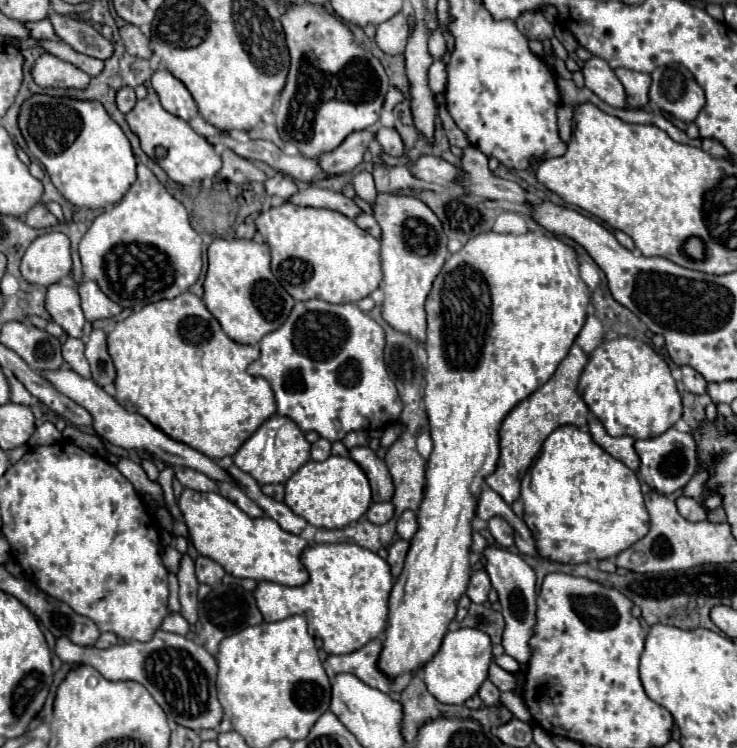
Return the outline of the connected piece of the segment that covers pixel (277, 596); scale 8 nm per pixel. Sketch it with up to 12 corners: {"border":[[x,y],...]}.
{"border":[[352,542],[308,546],[306,584],[258,582],[264,620],[306,616],[326,654],[388,624],[388,562]]}

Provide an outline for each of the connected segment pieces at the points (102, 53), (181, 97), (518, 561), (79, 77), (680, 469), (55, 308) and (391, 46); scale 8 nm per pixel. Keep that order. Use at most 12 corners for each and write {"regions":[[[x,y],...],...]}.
{"regions":[[[52,12],[48,20],[72,50],[108,60],[114,46],[88,22]],[[168,70],[152,74],[152,88],[168,112],[190,120],[196,102]],[[486,548],[498,590],[502,646],[518,664],[532,656],[536,576],[514,552]],[[54,54],[30,70],[40,88],[88,88],[90,76]],[[692,434],[636,440],[640,476],[662,494],[698,470]],[[52,284],[46,310],[68,336],[82,338],[86,318],[74,286]],[[400,12],[376,28],[386,54],[402,54],[408,20]]]}

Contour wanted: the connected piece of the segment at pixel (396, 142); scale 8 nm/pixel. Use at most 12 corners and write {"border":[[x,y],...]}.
{"border":[[380,126],[376,140],[386,154],[404,154],[404,144],[394,128]]}

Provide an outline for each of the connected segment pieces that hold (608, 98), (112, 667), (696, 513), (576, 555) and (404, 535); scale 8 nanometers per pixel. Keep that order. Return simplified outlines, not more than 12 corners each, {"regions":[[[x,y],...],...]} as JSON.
{"regions":[[[598,56],[584,62],[586,88],[610,106],[626,108],[614,70]],[[186,636],[56,656],[140,682],[168,720],[216,728],[216,658]],[[678,496],[676,508],[686,520],[706,518],[696,498]],[[556,428],[522,480],[552,562],[644,538],[636,472],[588,430]],[[412,510],[400,516],[396,530],[402,540],[410,540],[418,530]]]}

